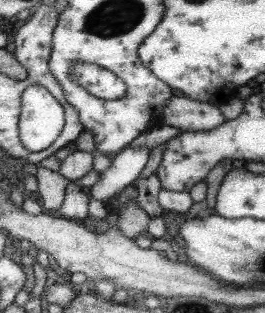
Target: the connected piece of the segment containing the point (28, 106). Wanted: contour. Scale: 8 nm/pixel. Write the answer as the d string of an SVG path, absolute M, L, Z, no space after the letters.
M30 85L20 97L18 138L25 149L47 149L61 133L64 111L57 100L41 85Z

